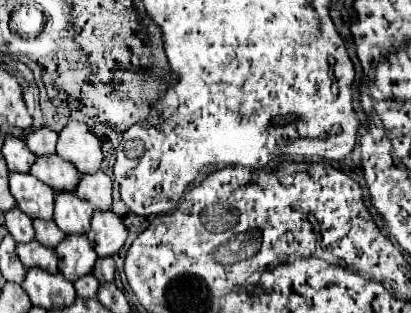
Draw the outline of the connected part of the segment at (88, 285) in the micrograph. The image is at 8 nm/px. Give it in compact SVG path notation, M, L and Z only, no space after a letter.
M83 275L73 285L75 285L75 291L77 291L79 297L95 297L97 287L99 287L99 283L97 283L97 279L93 275Z

